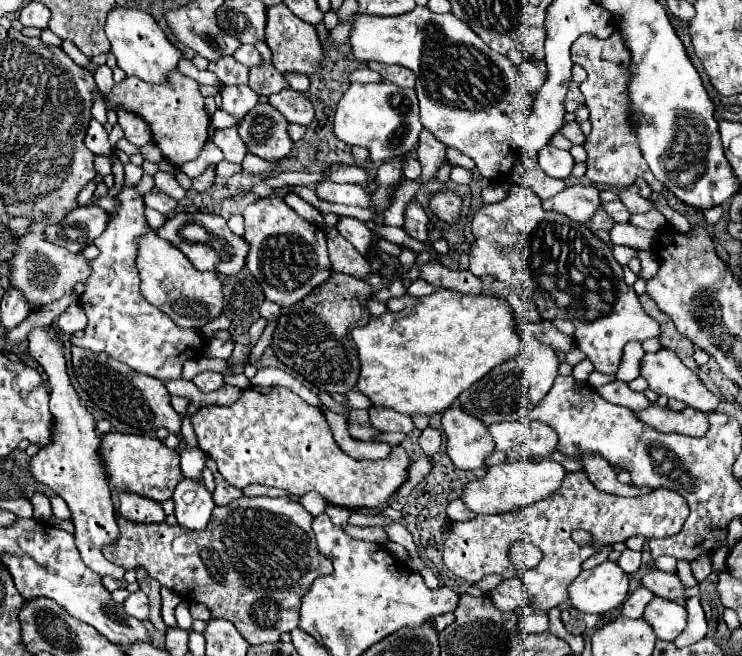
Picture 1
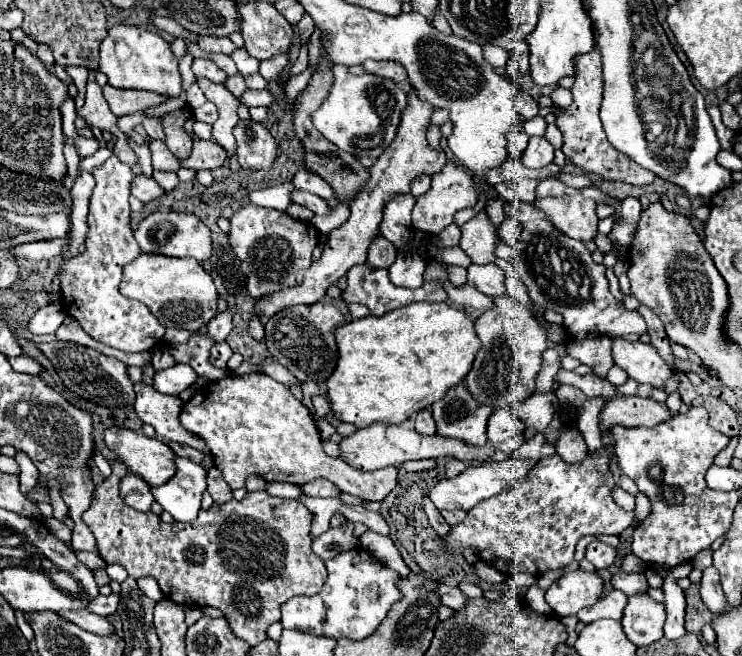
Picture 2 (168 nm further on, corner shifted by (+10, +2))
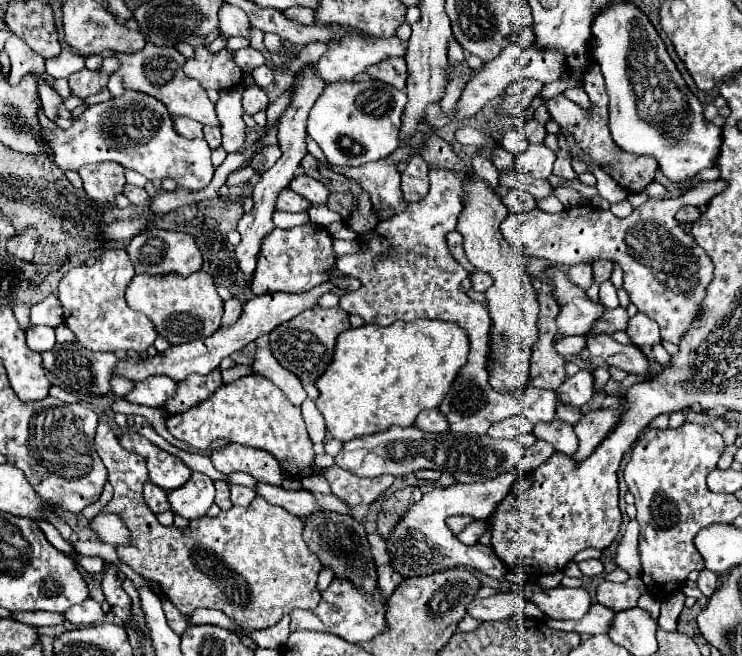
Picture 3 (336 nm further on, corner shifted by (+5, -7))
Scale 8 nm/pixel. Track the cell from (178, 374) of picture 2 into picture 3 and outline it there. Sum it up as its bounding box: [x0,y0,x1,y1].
[123,377,177,407]

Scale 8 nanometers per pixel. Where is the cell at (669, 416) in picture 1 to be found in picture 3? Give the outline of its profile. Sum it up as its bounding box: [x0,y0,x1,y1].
[571,409,619,461]

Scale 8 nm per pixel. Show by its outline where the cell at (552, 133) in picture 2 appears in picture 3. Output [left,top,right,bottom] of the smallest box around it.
[553,149,577,181]

